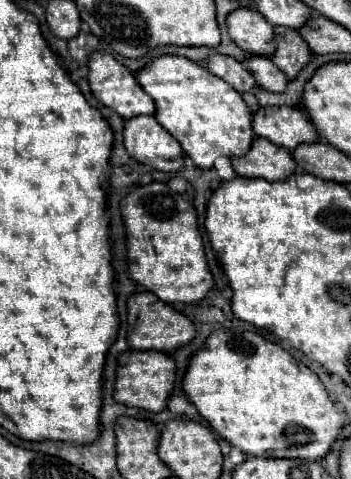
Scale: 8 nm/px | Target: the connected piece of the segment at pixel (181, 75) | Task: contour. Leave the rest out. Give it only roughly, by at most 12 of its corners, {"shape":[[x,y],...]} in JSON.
{"shape":[[199,63],[133,75],[197,167],[249,151],[251,111]]}

